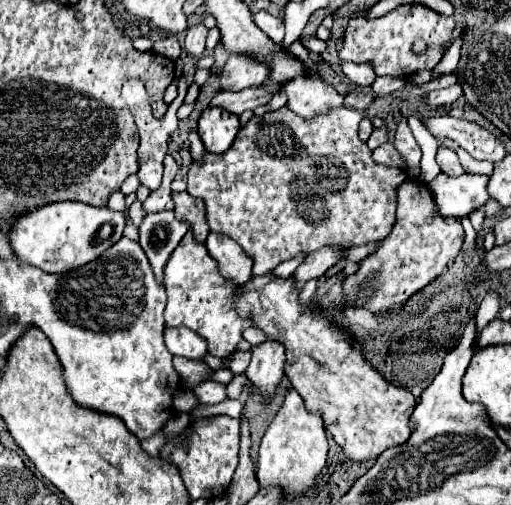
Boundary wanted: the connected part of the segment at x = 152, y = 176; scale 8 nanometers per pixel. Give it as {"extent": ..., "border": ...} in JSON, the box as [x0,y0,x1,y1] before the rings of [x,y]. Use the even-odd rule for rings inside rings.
{"extent":[125,73,188,191],"border":[[[181,73],[178,80],[178,96],[175,101],[169,105],[169,109],[167,109],[167,113],[165,113],[163,119],[155,119],[155,117],[149,113],[149,99],[147,99],[145,91],[141,89],[141,85],[131,87],[131,89],[129,89],[129,95],[125,95],[127,101],[129,101],[131,113],[133,113],[133,117],[135,117],[137,131],[139,131],[139,135],[141,135],[141,145],[139,145],[139,171],[137,171],[137,175],[139,175],[141,185],[145,185],[145,187],[151,189],[151,191],[161,185],[163,159],[165,159],[165,155],[167,155],[167,139],[169,139],[169,135],[177,129],[177,115],[175,115],[175,113],[177,113],[179,107],[183,105],[187,90],[188,85],[184,79],[184,73]]]}

